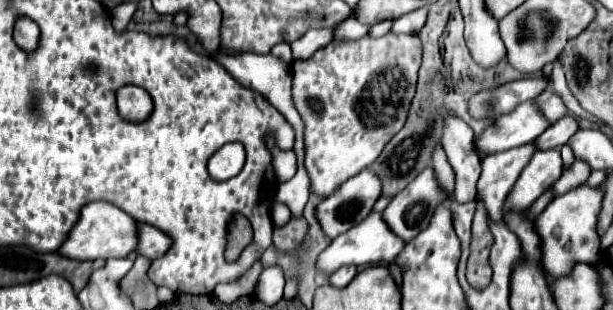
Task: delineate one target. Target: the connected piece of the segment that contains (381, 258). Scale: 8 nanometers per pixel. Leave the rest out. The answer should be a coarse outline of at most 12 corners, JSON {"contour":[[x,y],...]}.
{"contour":[[381,212],[337,236],[319,268],[387,262],[405,242]]}

